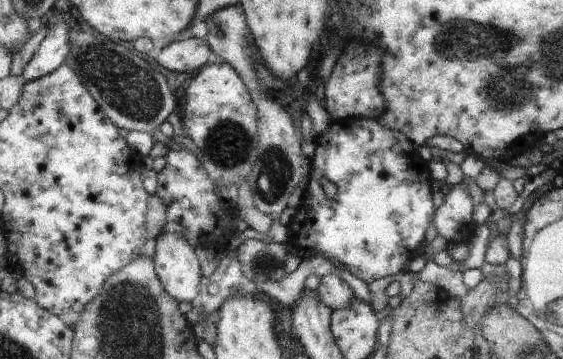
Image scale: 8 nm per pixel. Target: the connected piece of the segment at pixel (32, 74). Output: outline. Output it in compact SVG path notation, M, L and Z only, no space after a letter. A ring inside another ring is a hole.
M64 19L47 28L44 41L42 41L36 55L25 69L23 76L28 83L38 81L42 77L54 73L62 65L68 63L68 55L70 55L70 49L72 49L72 43L70 43L70 37L68 37L69 29Z

